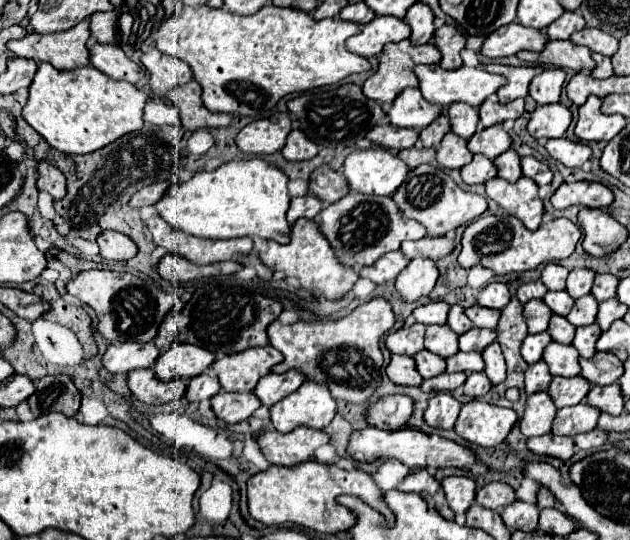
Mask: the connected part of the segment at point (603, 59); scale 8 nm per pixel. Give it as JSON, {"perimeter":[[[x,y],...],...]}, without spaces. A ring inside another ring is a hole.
{"perimeter":[[[592,54],[592,58],[594,58],[594,62],[596,62],[596,68],[592,70],[592,76],[594,76],[594,78],[608,78],[608,76],[614,74],[614,70],[612,70],[612,62],[610,62],[608,56]]]}

